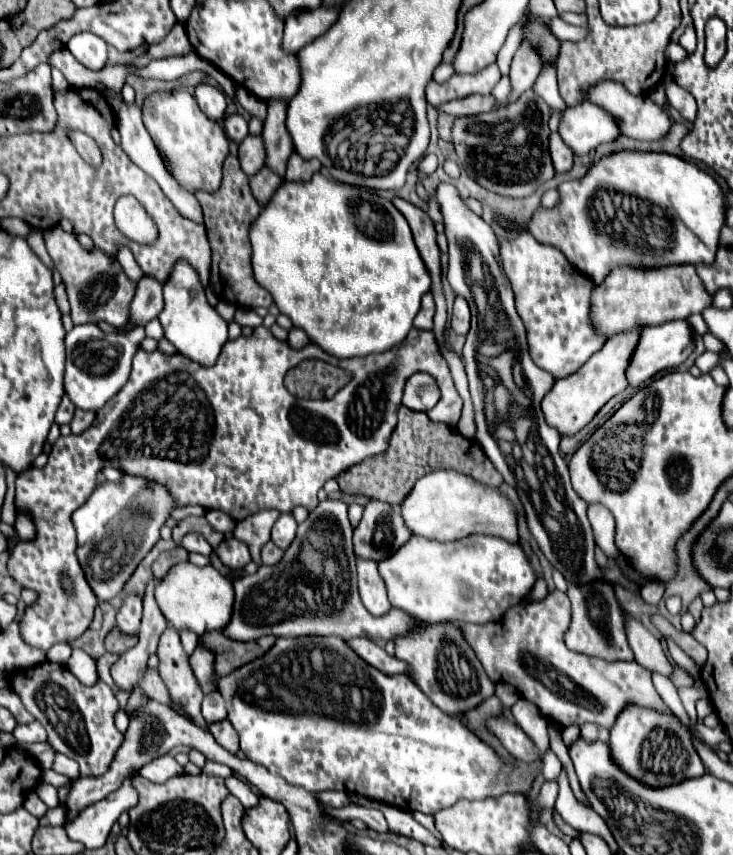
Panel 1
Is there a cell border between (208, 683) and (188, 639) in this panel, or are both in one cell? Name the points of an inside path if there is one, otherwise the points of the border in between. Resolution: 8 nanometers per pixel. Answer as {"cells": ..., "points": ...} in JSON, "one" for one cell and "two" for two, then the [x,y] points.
{"cells":"two","points":[[189,655],[192,655],[192,652],[196,649],[199,637]]}

